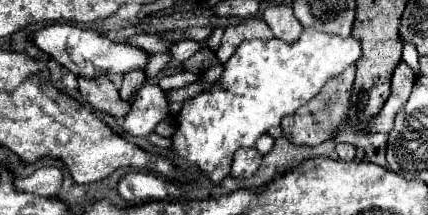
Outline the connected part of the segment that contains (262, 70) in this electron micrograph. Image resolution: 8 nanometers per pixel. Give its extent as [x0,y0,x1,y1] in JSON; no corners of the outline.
[173,26,361,184]

